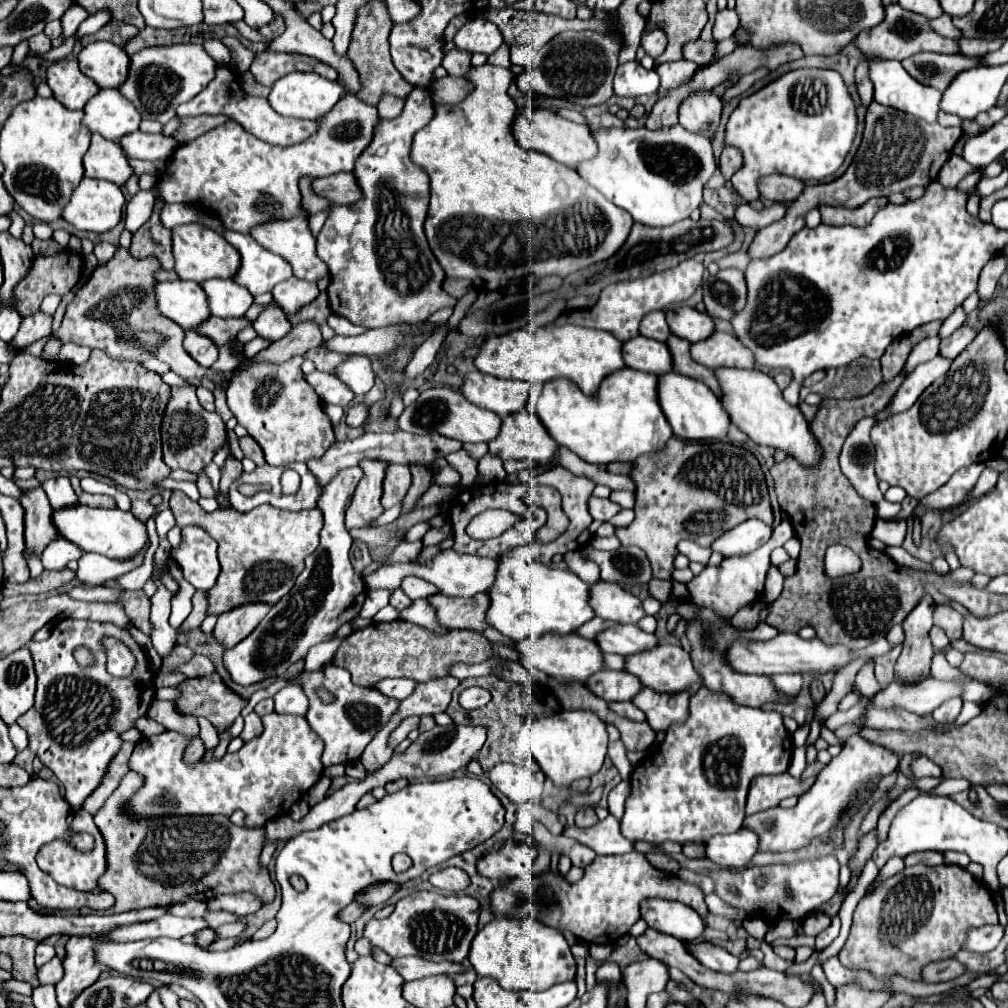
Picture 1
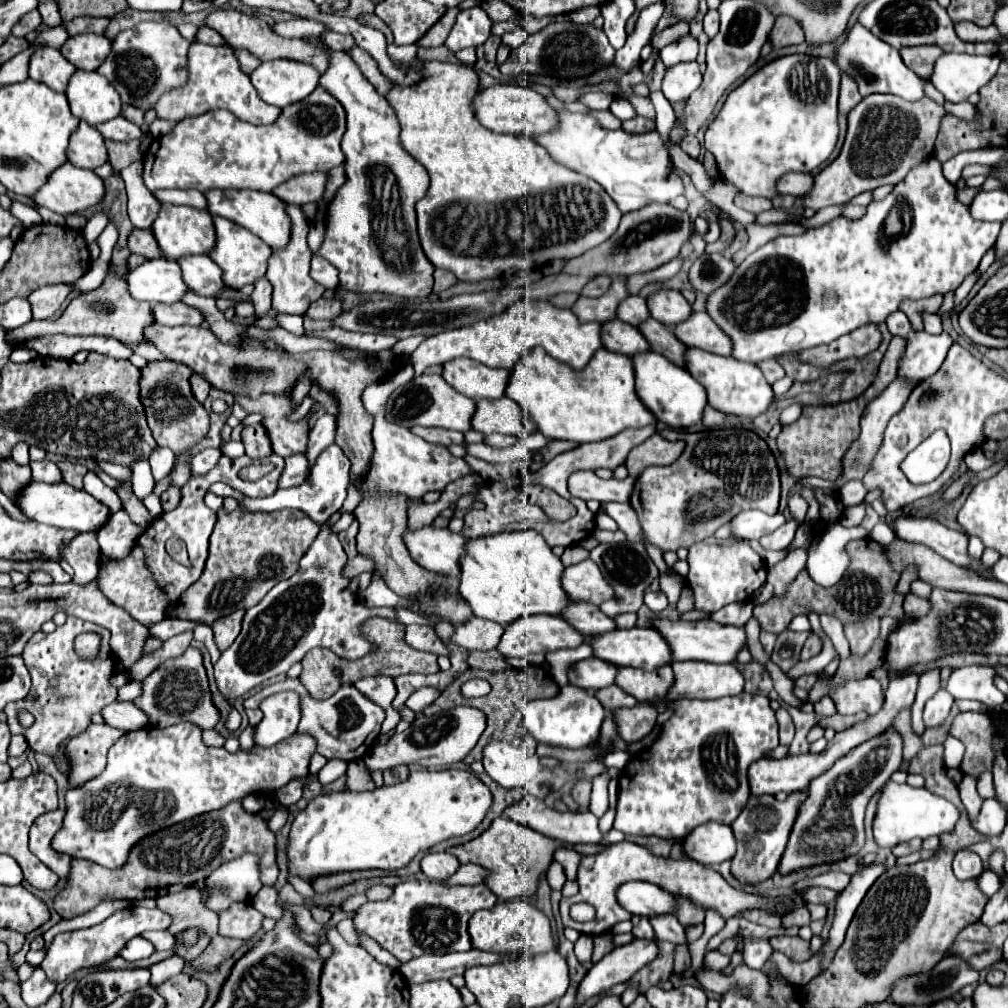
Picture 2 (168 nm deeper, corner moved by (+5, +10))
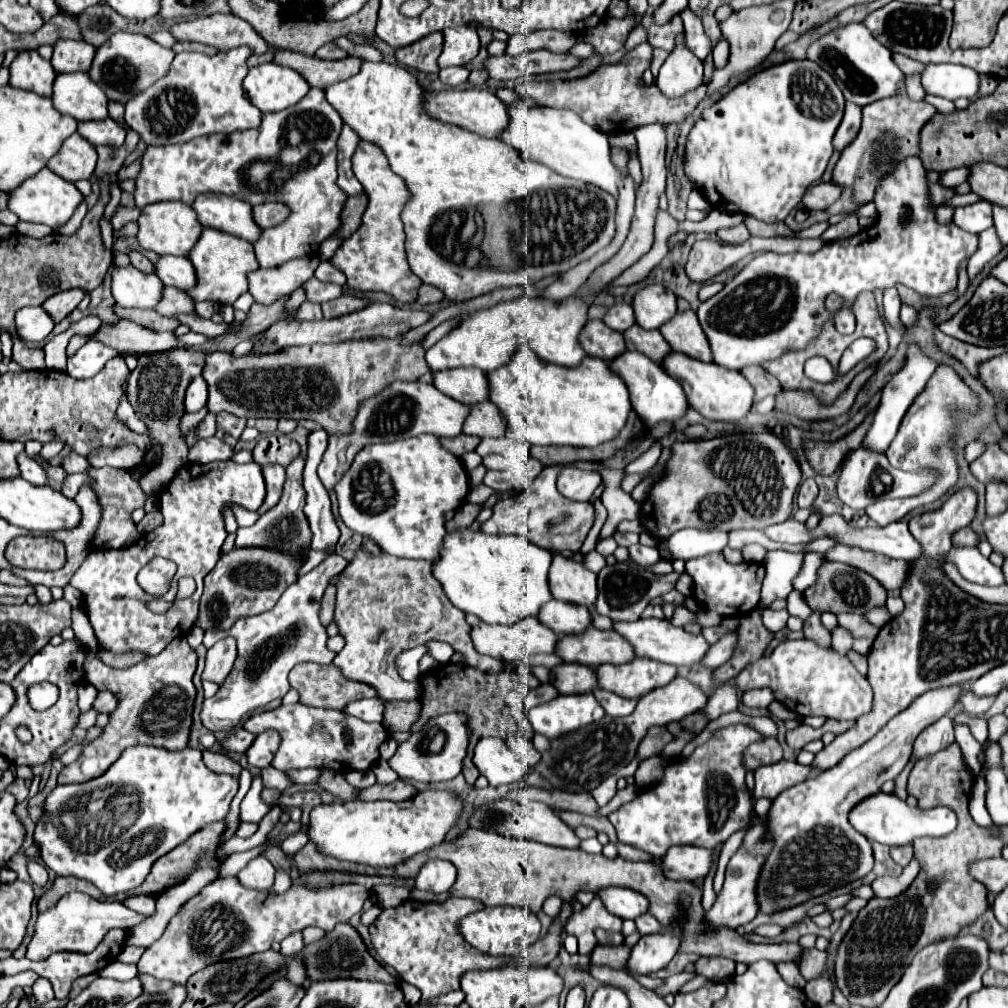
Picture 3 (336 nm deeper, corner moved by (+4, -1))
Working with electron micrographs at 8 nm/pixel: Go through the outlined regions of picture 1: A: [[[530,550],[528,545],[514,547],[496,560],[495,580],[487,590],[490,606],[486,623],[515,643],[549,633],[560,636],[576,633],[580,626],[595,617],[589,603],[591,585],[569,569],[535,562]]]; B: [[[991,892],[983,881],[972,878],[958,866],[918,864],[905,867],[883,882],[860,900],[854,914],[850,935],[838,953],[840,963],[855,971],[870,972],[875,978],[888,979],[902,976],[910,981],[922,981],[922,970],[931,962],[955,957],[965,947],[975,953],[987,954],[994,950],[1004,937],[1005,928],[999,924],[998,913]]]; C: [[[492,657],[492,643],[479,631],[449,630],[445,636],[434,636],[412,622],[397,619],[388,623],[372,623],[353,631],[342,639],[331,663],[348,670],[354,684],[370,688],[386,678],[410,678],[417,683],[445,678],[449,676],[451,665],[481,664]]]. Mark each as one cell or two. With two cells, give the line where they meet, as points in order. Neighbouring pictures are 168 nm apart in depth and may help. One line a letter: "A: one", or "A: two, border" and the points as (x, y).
A: one
B: two, border (997, 923), (969, 928), (964, 937), (965, 946)
C: one

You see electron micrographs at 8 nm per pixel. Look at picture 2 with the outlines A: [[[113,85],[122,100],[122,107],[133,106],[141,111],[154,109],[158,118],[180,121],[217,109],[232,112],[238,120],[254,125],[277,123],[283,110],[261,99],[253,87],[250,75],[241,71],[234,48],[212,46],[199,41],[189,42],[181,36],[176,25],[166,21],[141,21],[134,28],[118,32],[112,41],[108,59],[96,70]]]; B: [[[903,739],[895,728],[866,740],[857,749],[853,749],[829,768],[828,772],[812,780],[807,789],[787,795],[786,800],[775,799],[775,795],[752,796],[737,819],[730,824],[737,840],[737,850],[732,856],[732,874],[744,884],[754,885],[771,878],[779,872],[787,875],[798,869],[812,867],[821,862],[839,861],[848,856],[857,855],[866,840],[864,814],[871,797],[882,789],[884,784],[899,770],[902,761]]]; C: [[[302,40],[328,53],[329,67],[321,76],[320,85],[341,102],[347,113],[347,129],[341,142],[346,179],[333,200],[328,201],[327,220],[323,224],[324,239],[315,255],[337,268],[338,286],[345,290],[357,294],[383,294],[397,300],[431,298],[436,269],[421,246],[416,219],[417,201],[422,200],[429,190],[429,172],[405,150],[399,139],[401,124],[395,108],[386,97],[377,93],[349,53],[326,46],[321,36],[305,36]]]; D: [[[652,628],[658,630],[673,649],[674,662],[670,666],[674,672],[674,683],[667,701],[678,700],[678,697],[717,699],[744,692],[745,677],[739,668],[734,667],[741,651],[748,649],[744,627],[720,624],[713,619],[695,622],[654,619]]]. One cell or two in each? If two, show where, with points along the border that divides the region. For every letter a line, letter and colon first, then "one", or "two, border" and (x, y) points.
A: two, border (192, 42), (187, 52), (187, 82), (183, 86), (166, 92), (154, 104), (154, 108)
B: two, border (806, 789), (807, 798), (800, 808), (788, 837), (787, 845), (778, 863), (778, 871)
C: one
D: two, border (674, 661), (697, 659), (733, 665)

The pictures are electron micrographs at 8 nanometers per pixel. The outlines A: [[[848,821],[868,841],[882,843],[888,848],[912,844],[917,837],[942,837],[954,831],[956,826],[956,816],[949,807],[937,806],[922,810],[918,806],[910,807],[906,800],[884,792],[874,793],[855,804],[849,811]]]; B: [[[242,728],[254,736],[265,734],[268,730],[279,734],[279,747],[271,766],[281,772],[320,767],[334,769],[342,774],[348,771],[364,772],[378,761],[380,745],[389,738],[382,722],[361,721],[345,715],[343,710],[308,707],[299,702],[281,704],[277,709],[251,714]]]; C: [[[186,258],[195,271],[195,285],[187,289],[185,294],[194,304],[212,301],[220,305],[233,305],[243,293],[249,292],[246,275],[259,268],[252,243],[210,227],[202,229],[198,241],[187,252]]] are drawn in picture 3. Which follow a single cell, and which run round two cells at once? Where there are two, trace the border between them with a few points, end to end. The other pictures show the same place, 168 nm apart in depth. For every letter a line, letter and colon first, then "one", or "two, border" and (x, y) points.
A: one
B: one
C: one

